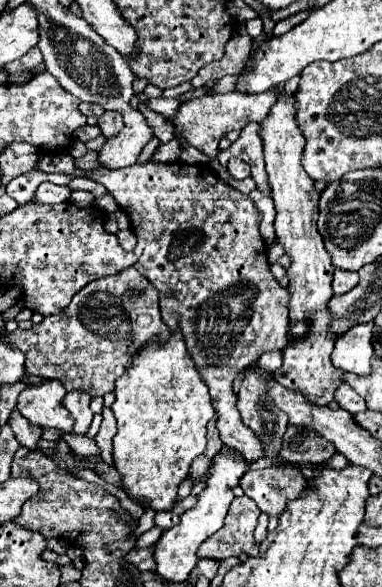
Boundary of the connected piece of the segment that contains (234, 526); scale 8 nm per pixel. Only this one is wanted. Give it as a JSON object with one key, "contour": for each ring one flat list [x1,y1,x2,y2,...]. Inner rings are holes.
{"contour":[[237,497,231,503,231,509,225,517,225,525,219,529,219,533,211,535,203,541,197,555,201,559,227,559,227,557,239,557,246,554,256,557,259,553,259,545,253,539,253,531,257,527,259,507,249,497]]}

